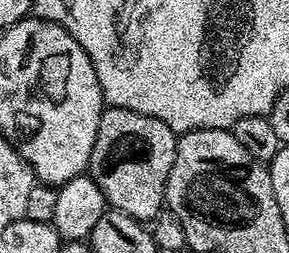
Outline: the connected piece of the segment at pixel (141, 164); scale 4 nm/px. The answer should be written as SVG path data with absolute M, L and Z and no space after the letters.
M105 106L87 169L87 174L102 189L105 204L141 221L155 220L166 203L164 194L170 169L174 169L177 138L177 132L158 121L158 117L134 113L134 109Z

